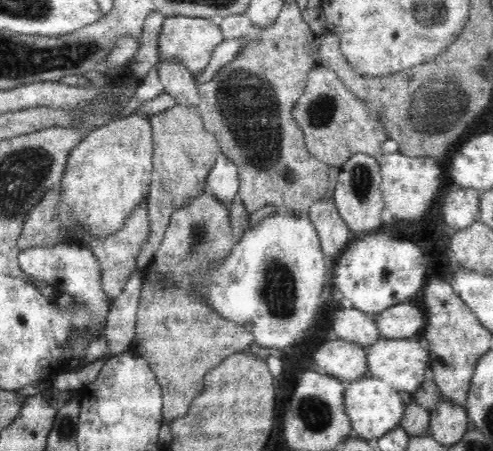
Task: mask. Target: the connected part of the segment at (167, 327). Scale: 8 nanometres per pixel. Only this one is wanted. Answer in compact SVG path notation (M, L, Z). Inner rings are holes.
M204 191L193 198L183 209L176 211L170 219L166 234L158 252L144 270L147 278L142 277L142 270L135 270L129 278L125 289L119 296L112 299L112 305L105 324L103 335L107 338L109 353L106 357L88 363L79 371L60 371L54 373L51 387L55 390L79 391L85 385L93 382L106 360L113 355L121 355L131 350L135 355L144 357L156 374L163 395L163 420L171 423L189 412L193 400L203 392L203 380L209 370L213 370L222 360L233 354L249 351L254 342L253 334L245 327L225 320L217 315L217 311L207 303L201 289L204 288L204 277L210 269L219 269L227 260L227 256L237 244L233 237L230 211L210 192Z

